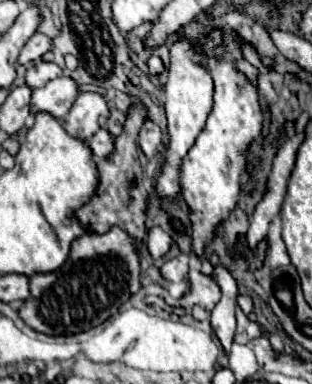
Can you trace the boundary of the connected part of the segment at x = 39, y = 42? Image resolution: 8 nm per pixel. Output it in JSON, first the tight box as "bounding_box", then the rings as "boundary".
{"bounding_box":[18,33,52,65],"boundary":[[[34,33],[28,39],[28,43],[22,47],[22,51],[18,55],[18,63],[20,65],[28,65],[28,63],[40,59],[50,49],[52,49],[52,41],[46,35],[42,35],[42,33]]]}

